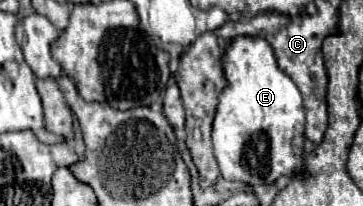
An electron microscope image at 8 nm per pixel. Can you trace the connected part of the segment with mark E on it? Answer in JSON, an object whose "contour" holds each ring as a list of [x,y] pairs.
{"contour":[[[235,37],[223,59],[223,73],[227,87],[219,95],[219,105],[213,121],[213,151],[219,163],[223,179],[243,181],[251,187],[263,183],[275,183],[281,175],[295,175],[303,167],[303,131],[305,131],[305,109],[301,93],[295,83],[277,67],[271,45],[263,37]]]}

